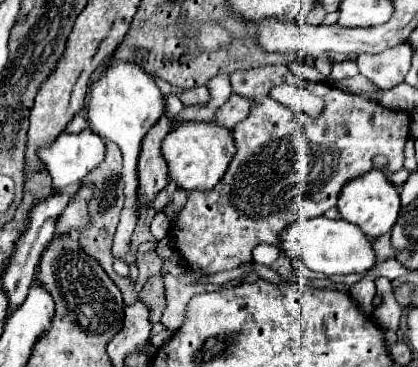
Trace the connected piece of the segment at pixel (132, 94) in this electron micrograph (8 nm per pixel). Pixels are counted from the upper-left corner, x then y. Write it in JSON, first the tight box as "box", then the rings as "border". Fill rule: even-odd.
{"box":[87,61,165,263],"border":[[[109,61],[107,69],[91,81],[87,91],[87,123],[89,129],[97,135],[111,139],[119,145],[123,153],[123,185],[125,185],[125,205],[121,209],[121,219],[115,233],[113,255],[125,259],[127,263],[135,263],[135,255],[129,247],[131,233],[137,221],[137,157],[141,151],[141,139],[157,123],[157,119],[165,113],[163,109],[163,93],[155,85],[153,77],[149,77],[137,63],[133,61]]]}

